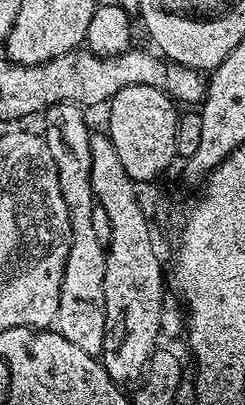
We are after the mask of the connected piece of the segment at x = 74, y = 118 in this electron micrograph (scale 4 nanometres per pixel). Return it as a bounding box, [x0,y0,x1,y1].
[42,102,106,356]

